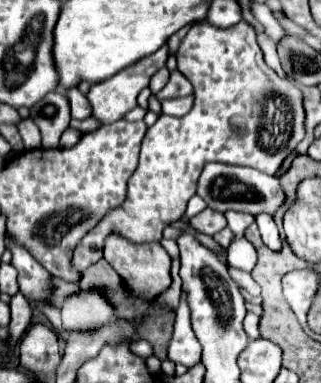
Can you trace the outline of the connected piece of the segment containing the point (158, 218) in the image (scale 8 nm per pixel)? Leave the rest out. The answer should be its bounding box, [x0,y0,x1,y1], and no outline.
[74,21,304,271]

